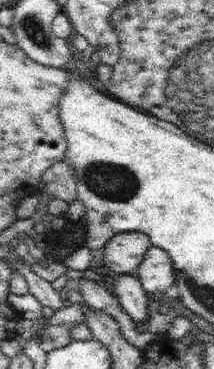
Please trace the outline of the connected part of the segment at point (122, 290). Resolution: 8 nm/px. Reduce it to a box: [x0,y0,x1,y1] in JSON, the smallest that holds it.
[108,274,148,323]

